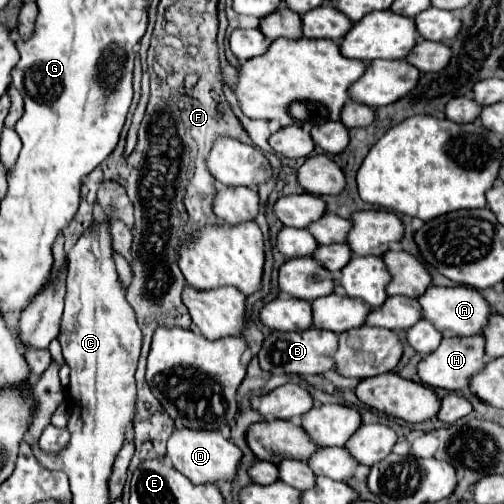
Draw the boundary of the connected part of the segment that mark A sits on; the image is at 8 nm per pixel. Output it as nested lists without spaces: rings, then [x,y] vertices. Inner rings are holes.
[[[430,285],[424,295],[418,297],[420,309],[422,309],[422,319],[428,319],[440,333],[442,337],[464,337],[464,335],[478,335],[482,327],[488,321],[490,315],[490,305],[486,299],[470,287],[434,287]]]

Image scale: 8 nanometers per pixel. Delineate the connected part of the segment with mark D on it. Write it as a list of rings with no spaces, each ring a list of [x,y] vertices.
[[[174,429],[172,437],[168,439],[166,459],[184,473],[192,483],[216,483],[218,479],[232,481],[236,475],[238,461],[242,451],[222,437],[220,431],[196,431],[196,429]]]

